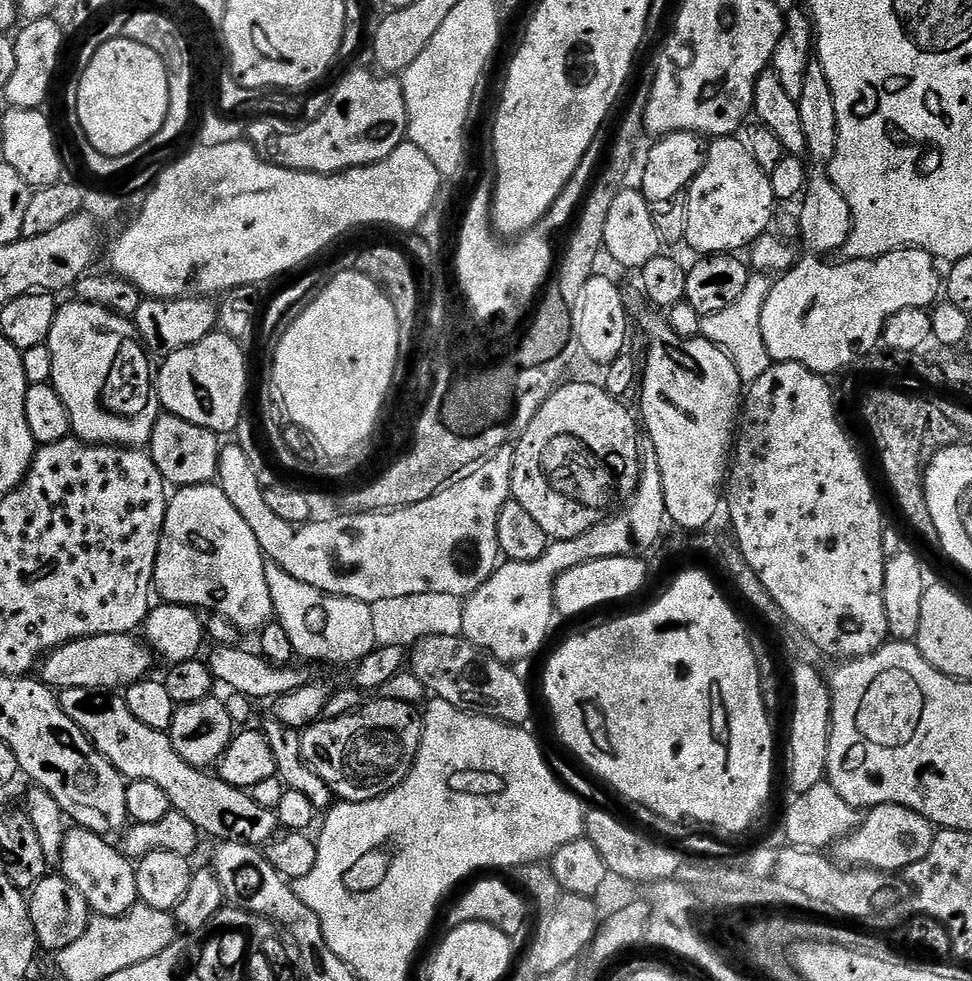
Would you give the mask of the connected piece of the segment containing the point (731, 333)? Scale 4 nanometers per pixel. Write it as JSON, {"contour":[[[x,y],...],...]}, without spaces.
{"contour":[[[753,275],[746,282],[746,290],[742,290],[742,298],[734,302],[726,310],[718,310],[718,314],[703,317],[700,322],[700,335],[711,344],[716,344],[734,362],[741,381],[751,386],[766,370],[772,367],[772,355],[766,350],[766,342],[762,338],[762,306],[766,306],[766,298],[770,280],[767,275]]]}

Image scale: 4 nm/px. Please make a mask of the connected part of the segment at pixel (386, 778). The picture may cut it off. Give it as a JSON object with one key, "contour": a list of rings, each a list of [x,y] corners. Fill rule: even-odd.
{"contour":[[[377,698],[371,702],[342,717],[321,718],[300,733],[304,761],[330,786],[333,797],[349,804],[385,796],[398,787],[410,774],[420,749],[422,720],[413,705]]]}

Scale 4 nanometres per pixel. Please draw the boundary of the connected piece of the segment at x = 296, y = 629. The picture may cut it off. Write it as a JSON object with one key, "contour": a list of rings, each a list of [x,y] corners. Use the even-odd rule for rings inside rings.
{"contour":[[[271,562],[265,563],[266,582],[272,595],[272,611],[275,619],[286,630],[290,638],[290,646],[297,657],[304,660],[317,660],[320,664],[349,664],[355,666],[366,659],[378,646],[374,636],[371,604],[358,602],[345,596],[331,596],[314,586],[306,586],[306,582],[298,582],[298,578],[290,578],[286,570]]]}

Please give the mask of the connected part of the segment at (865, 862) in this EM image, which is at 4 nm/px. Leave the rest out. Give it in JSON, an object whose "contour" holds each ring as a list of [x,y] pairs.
{"contour":[[[883,804],[871,809],[865,816],[868,817],[859,821],[847,842],[835,845],[834,856],[837,861],[848,866],[875,868],[880,874],[893,874],[909,868],[914,862],[922,862],[922,858],[930,854],[934,826],[914,810],[897,804]]]}

